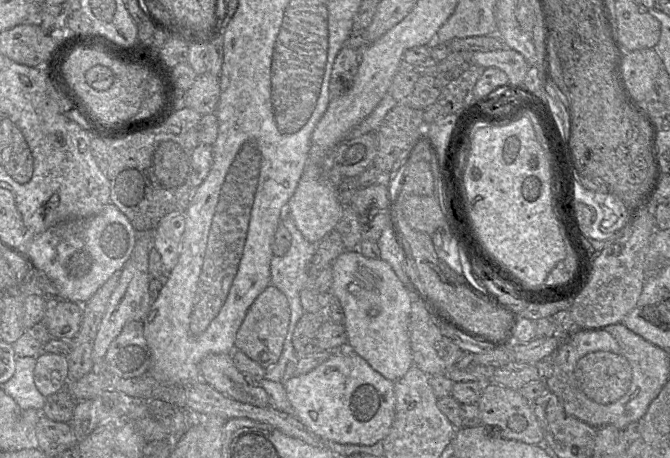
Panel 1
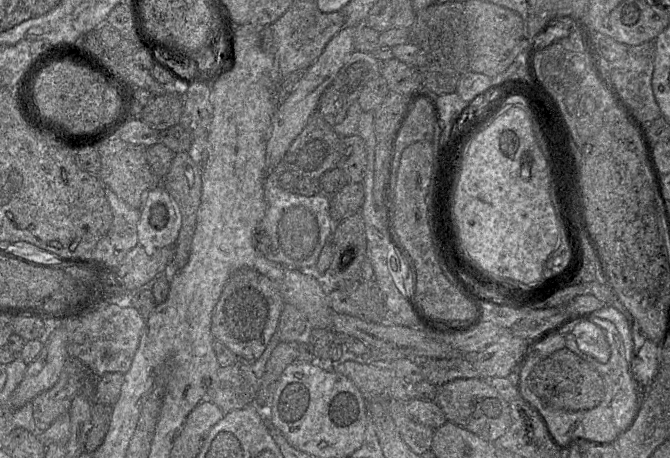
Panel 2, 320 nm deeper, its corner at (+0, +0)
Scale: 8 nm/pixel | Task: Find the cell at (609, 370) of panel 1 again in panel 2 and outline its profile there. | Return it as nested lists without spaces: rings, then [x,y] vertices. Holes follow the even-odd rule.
[[[567,347],[555,351],[533,367],[529,388],[547,405],[569,411],[593,409],[605,394],[604,381],[597,370]]]

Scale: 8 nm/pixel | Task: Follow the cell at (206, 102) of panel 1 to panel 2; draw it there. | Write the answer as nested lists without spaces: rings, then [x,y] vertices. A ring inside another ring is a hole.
[[[178,92],[157,95],[142,110],[140,119],[156,131],[164,131],[179,124],[182,114],[182,99]]]

